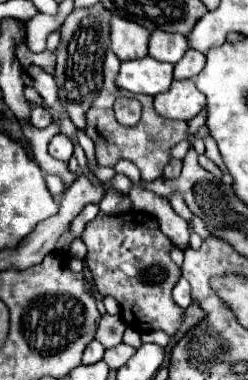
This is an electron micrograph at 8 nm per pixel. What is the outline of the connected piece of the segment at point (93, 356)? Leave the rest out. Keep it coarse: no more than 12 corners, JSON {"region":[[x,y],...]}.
{"region":[[92,340],[82,356],[82,364],[96,364],[104,356],[104,346]]}

